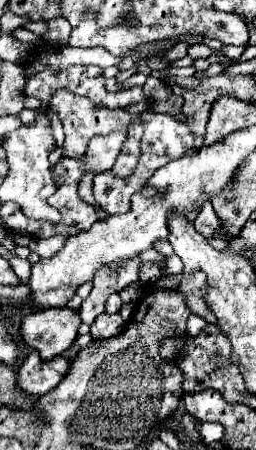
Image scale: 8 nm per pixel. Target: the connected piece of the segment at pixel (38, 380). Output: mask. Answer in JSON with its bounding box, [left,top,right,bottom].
[18,350,70,396]

